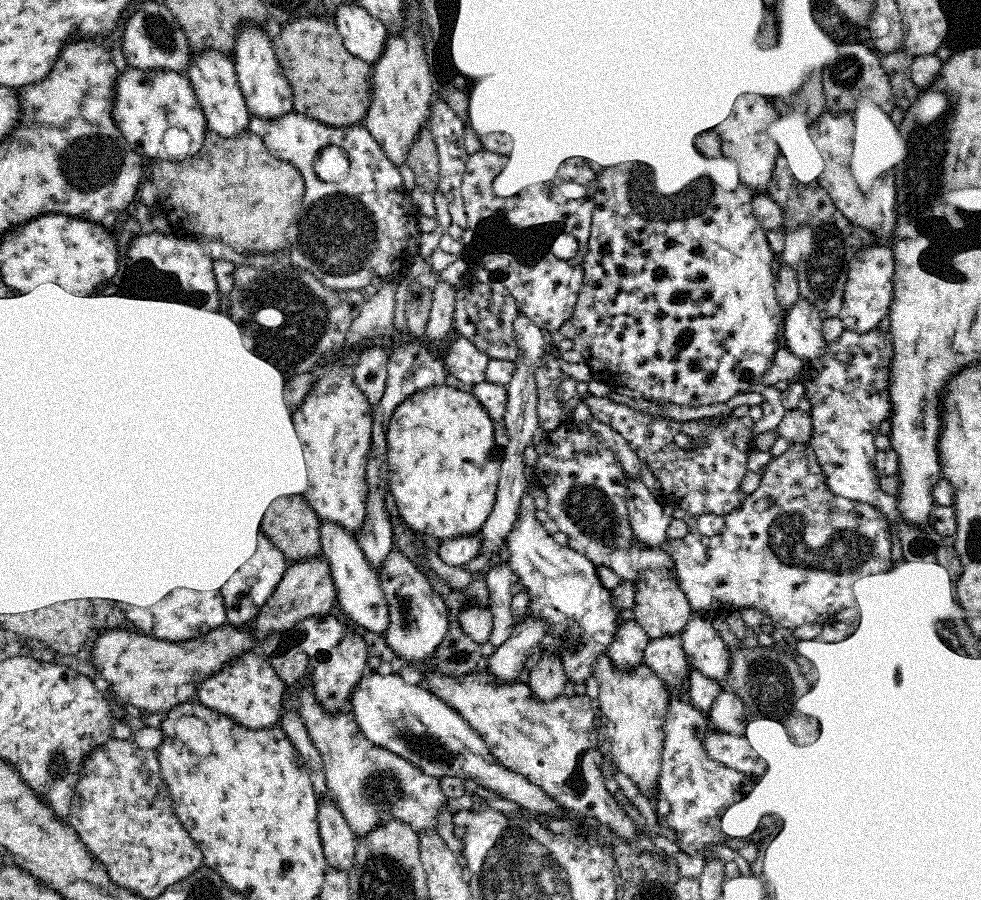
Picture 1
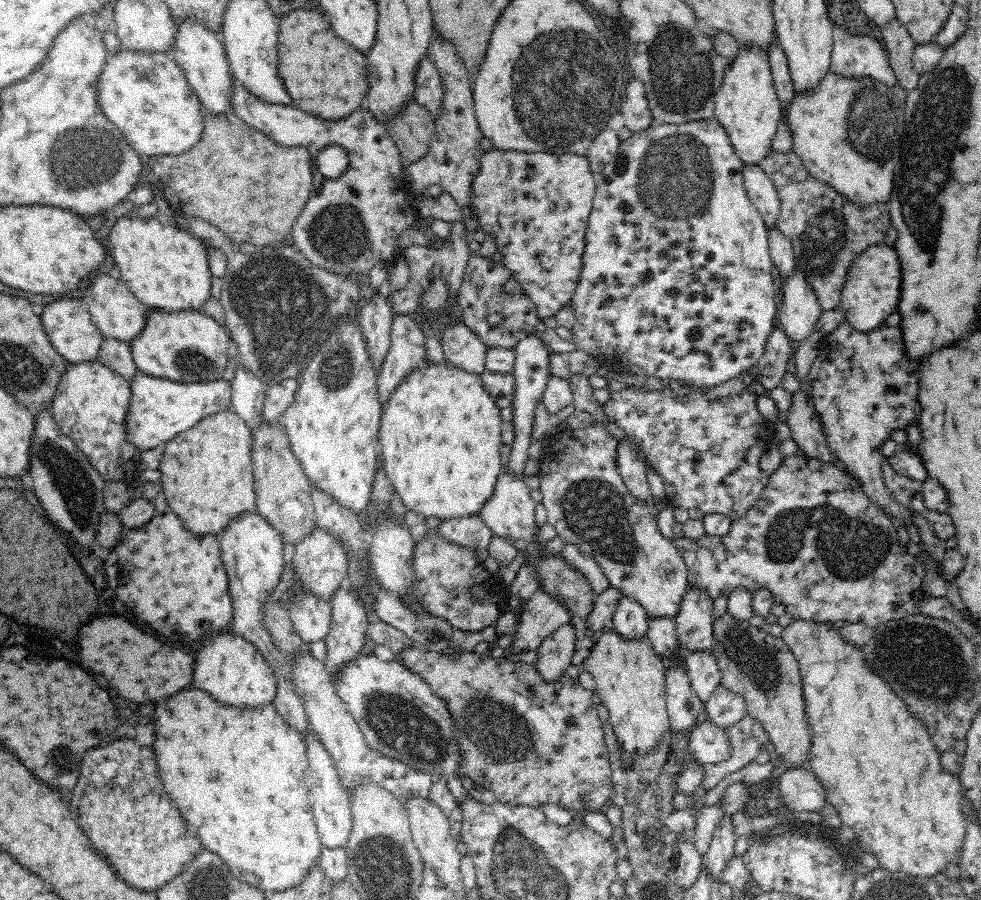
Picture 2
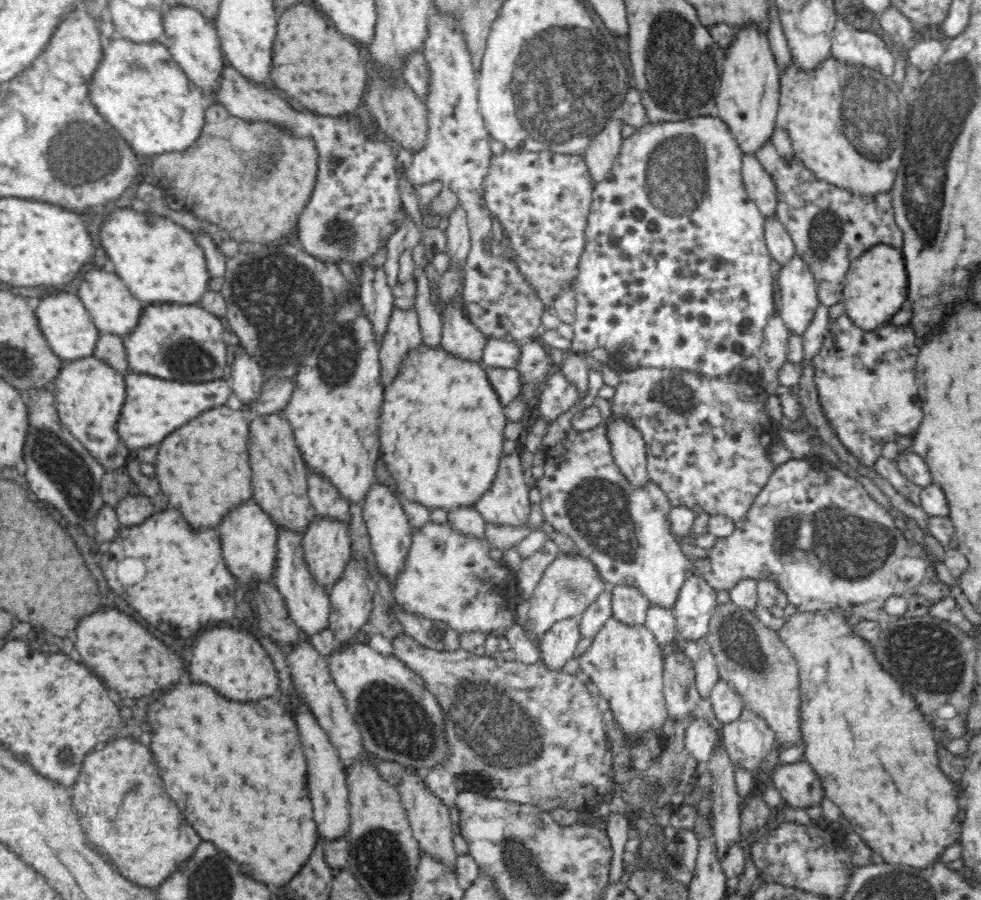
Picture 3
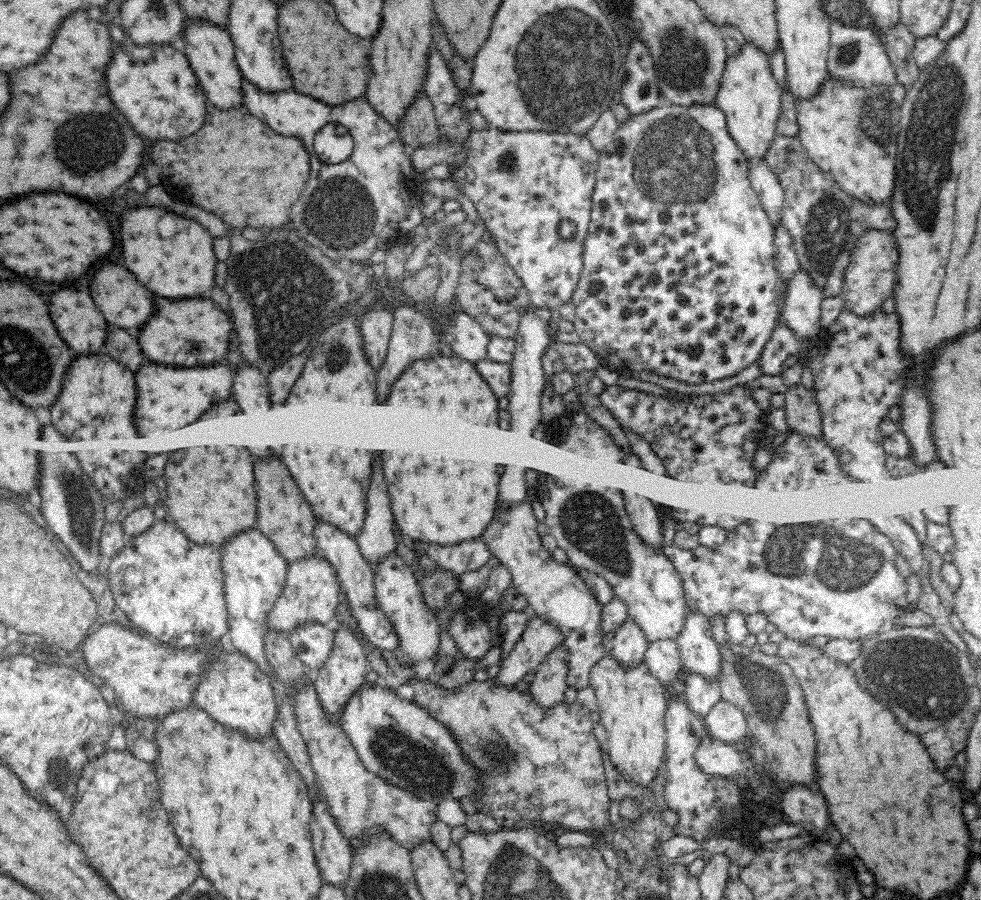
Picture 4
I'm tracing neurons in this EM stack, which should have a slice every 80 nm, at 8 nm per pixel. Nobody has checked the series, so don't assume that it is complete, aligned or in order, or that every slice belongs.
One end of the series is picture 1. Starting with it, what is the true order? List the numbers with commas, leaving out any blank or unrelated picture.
1, 4, 2, 3

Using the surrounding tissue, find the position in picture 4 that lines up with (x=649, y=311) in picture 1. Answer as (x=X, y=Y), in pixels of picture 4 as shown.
(x=650, y=299)

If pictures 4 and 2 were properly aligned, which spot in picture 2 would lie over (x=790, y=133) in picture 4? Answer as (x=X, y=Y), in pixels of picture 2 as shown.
(x=789, y=149)

